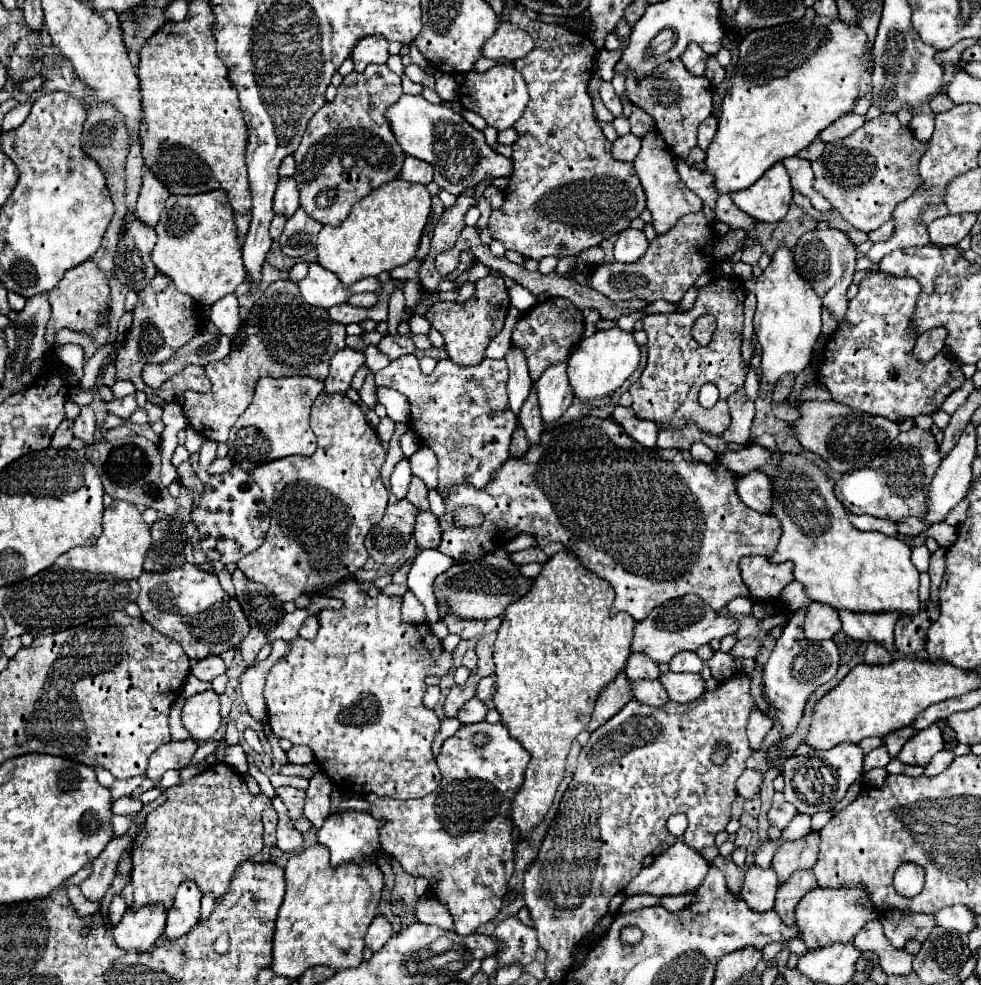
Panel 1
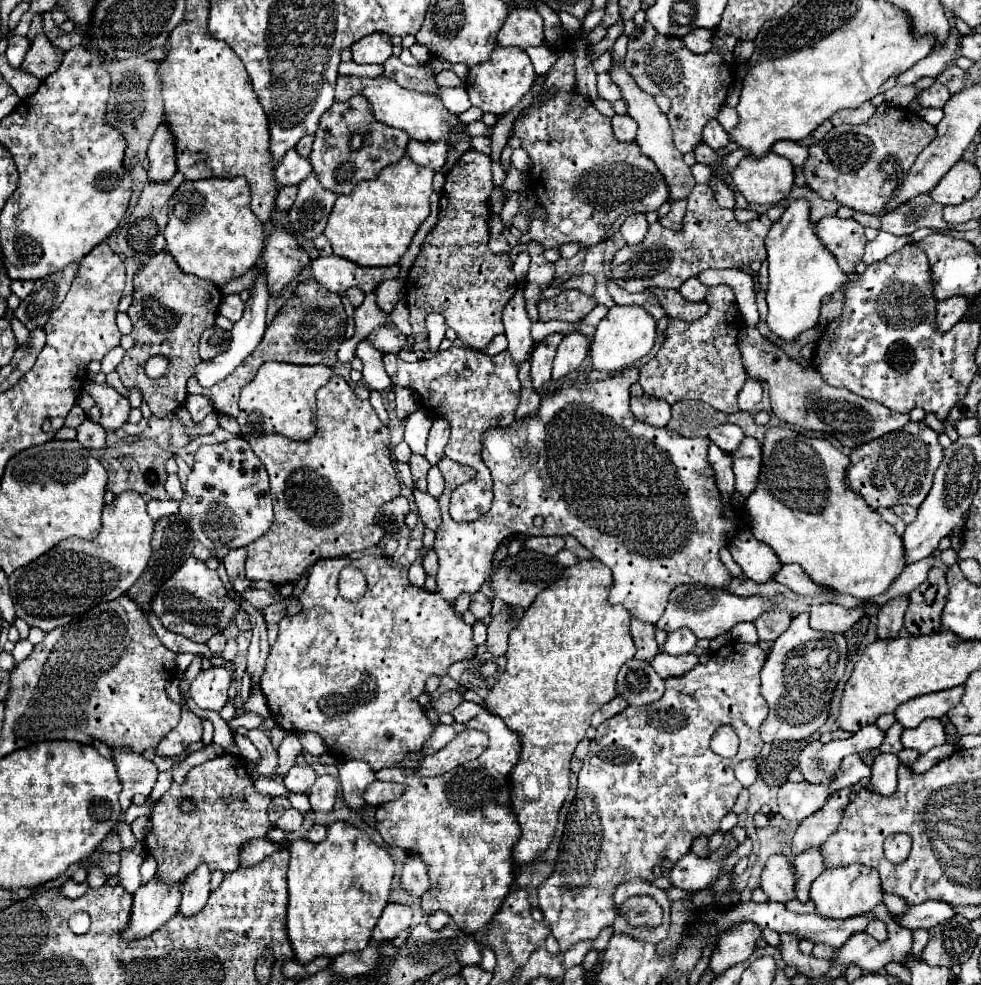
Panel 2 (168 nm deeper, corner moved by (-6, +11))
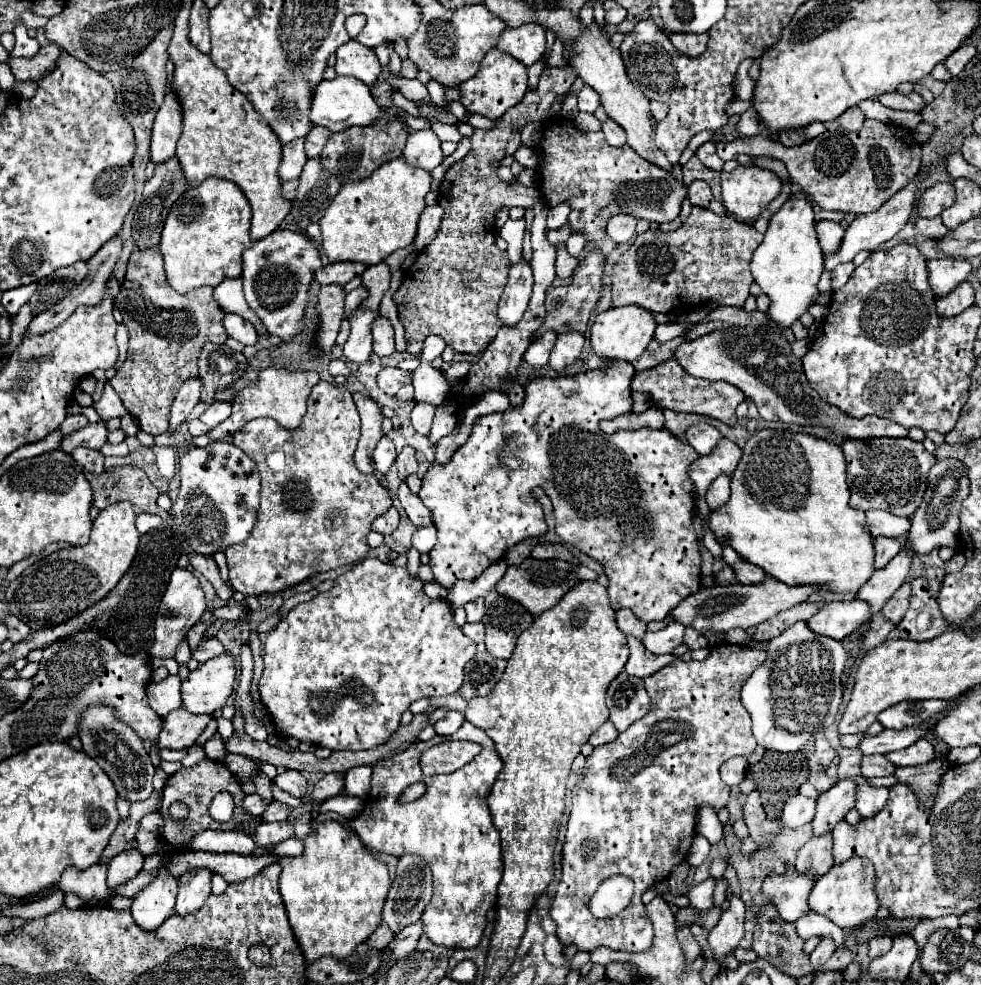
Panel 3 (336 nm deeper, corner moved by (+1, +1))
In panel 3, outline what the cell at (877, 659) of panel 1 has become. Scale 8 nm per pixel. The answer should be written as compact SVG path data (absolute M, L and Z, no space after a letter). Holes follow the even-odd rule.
M903 583L903 585L895 591L895 595L885 603L885 607L883 607L881 613L883 613L889 621L893 621L893 623L897 625L897 623L903 619L907 607L909 607L909 595L911 595L911 587L909 587L909 583Z

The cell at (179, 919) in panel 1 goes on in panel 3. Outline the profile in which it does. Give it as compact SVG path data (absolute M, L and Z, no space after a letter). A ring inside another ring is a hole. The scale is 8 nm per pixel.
M201 867L179 877L179 895L175 905L179 915L197 913L203 907L205 899L211 895L211 875L213 873L209 869Z

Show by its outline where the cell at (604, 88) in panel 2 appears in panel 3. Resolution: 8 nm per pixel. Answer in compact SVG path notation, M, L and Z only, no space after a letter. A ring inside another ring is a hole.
M583 87L579 91L579 111L587 111L593 113L599 107L599 95L595 95L595 89L591 87Z

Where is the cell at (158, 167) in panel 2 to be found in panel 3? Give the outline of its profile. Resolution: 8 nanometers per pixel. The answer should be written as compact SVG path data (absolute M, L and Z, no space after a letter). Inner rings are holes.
M173 89L167 91L161 109L157 111L153 135L151 135L151 161L163 163L171 155L175 155L175 147L183 129L183 113L177 93Z

